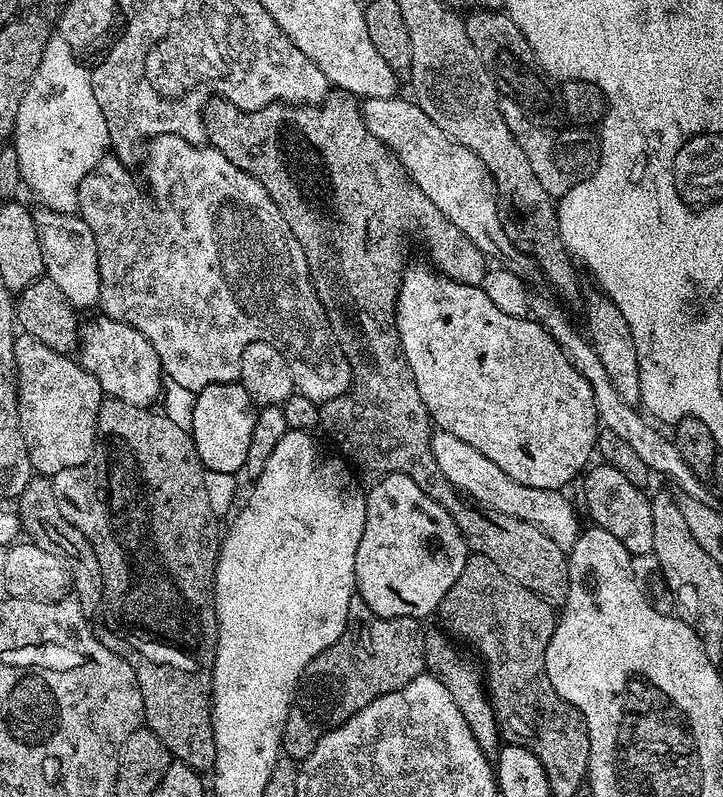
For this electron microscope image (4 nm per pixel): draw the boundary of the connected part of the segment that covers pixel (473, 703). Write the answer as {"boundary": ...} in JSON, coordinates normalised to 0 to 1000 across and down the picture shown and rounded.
{"boundary":[[[613,792],[609,793],[591,794],[586,806],[586,837],[596,847],[609,852],[617,866],[622,866],[622,876],[628,876],[633,891],[639,891],[639,901],[645,901],[645,911],[650,911],[664,940],[671,946],[685,945],[694,934],[694,915],[686,893],[680,890],[678,870],[667,852],[665,839],[660,834],[657,838],[645,824],[631,823],[631,813],[624,808],[627,804]]]}

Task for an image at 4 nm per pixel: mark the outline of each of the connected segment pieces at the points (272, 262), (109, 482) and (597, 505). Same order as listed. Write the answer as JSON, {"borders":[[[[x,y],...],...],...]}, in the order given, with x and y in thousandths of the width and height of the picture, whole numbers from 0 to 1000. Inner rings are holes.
{"borders":[[[[224,168],[203,177],[205,202],[199,206],[199,216],[205,220],[205,236],[210,240],[210,256],[194,247],[194,236],[183,227],[178,212],[159,194],[145,194],[130,213],[113,223],[108,233],[108,253],[105,260],[108,270],[124,284],[124,294],[130,294],[133,317],[136,319],[136,344],[138,345],[138,380],[137,390],[145,396],[158,399],[163,404],[174,404],[213,434],[213,439],[221,450],[225,471],[237,481],[246,484],[257,484],[264,492],[278,492],[292,482],[320,482],[332,476],[332,455],[335,454],[335,439],[346,434],[346,429],[368,429],[378,432],[396,449],[401,459],[401,469],[407,474],[407,488],[423,499],[436,502],[444,508],[454,502],[467,499],[480,492],[487,484],[487,465],[484,454],[477,449],[465,427],[462,414],[454,403],[451,389],[440,374],[440,369],[432,358],[429,339],[423,329],[423,319],[418,309],[412,309],[412,299],[401,289],[396,274],[390,274],[390,263],[368,243],[362,228],[357,228],[340,213],[324,208],[313,193],[307,193],[300,186],[292,183],[272,183],[267,177],[242,171],[241,168]]],[[[145,501],[136,514],[133,531],[133,563],[113,585],[102,585],[97,590],[80,590],[71,597],[75,610],[75,625],[80,625],[80,640],[91,655],[108,660],[113,670],[130,685],[130,695],[141,710],[141,760],[130,778],[130,792],[134,801],[158,821],[163,821],[185,841],[191,851],[191,861],[196,866],[199,882],[199,908],[205,917],[221,927],[239,954],[249,954],[271,969],[282,971],[299,962],[299,932],[296,931],[296,911],[293,910],[293,837],[299,824],[302,790],[299,789],[299,763],[293,758],[293,730],[299,725],[299,703],[304,698],[307,657],[290,640],[290,629],[285,620],[282,581],[274,575],[274,565],[266,553],[266,543],[252,540],[242,529],[228,522],[225,516],[210,512],[192,512],[173,502]]],[[[834,580],[826,583],[826,587],[815,586],[806,598],[808,632],[819,646],[817,656],[849,670],[849,675],[855,675],[855,680],[866,685],[873,698],[887,698],[900,693],[905,685],[905,650],[902,630],[893,621],[892,614],[877,610],[877,605],[870,605],[856,590],[849,590],[849,585]]]]}

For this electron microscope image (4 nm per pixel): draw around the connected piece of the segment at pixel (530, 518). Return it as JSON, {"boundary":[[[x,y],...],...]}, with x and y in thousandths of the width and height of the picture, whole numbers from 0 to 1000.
{"boundary":[[[610,542],[598,543],[598,563],[603,571],[606,587],[611,595],[639,620],[646,620],[663,636],[675,642],[700,645],[705,650],[722,650],[722,655],[733,655],[744,660],[773,685],[781,695],[790,693],[799,680],[805,666],[802,647],[797,637],[779,621],[779,616],[744,610],[722,610],[722,605],[711,605],[700,590],[683,585],[672,570],[656,565],[656,560],[645,560],[639,550],[628,550],[628,545]]]}

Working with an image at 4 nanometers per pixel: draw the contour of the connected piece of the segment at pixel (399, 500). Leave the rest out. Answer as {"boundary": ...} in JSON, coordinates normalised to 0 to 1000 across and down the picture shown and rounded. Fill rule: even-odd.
{"boundary":[[[539,593],[539,596],[519,604],[508,614],[506,660],[501,665],[501,680],[495,680],[495,695],[490,695],[490,720],[492,721],[492,743],[506,755],[506,760],[512,760],[512,765],[517,765],[517,770],[577,775],[588,775],[586,773],[595,772],[596,768],[599,772],[607,764],[611,750],[617,750],[617,740],[622,740],[622,735],[628,735],[628,730],[633,730],[633,720],[639,720],[639,710],[645,710],[649,696],[647,681],[642,679],[642,673],[633,665],[628,650],[610,632],[600,630],[600,625],[595,625],[595,620],[589,620],[589,615],[584,615],[584,610],[578,610],[578,605],[573,605],[573,600],[562,600],[562,595],[556,593]]]}

